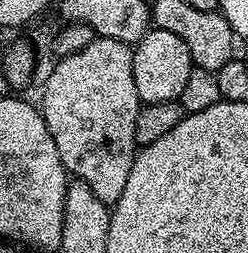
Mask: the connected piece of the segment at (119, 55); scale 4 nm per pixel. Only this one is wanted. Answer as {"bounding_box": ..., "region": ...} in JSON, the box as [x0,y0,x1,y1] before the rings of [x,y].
{"bounding_box":[39,36,143,207],"region":[[[94,36],[83,51],[62,57],[56,64],[41,89],[39,100],[47,131],[51,131],[51,139],[55,139],[55,148],[59,150],[59,159],[66,174],[87,183],[103,204],[112,207],[119,195],[123,195],[123,186],[127,183],[127,175],[131,175],[131,163],[139,148],[135,139],[135,119],[143,103],[139,99],[139,91],[135,91],[133,49],[122,41]]]}

